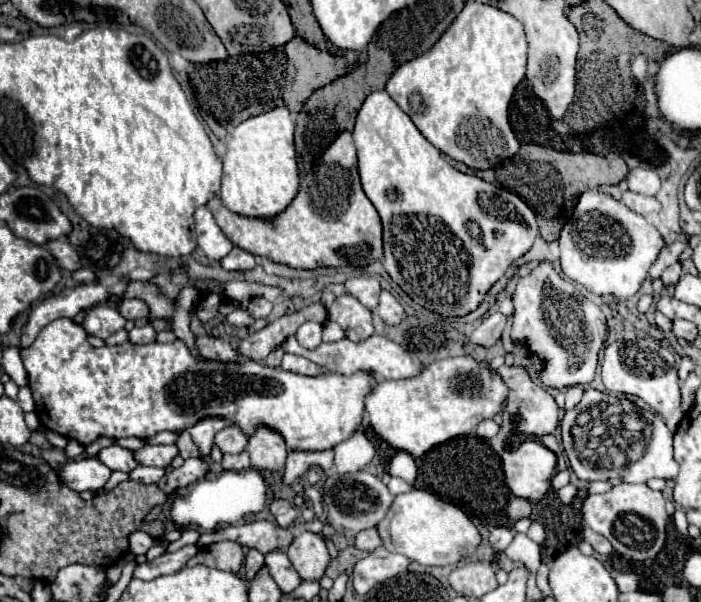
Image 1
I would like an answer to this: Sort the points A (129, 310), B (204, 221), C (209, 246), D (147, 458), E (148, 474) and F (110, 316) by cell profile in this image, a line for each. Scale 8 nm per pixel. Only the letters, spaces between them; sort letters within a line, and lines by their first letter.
A
B C
D
E
F

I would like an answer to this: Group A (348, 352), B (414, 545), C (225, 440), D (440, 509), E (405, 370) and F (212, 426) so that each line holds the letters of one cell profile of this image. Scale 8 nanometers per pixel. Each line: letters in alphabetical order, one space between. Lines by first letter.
A E
B D
C
F

